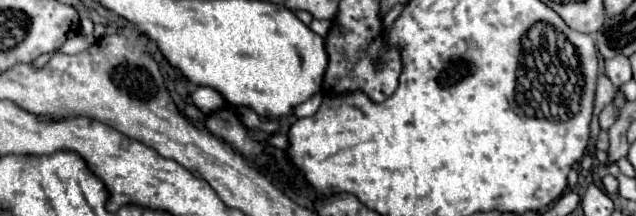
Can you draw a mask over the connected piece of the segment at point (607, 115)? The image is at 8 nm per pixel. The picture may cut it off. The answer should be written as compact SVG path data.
M606 105L606 107L602 109L602 113L600 113L600 127L602 127L604 131L608 131L618 117L620 117L618 111L616 111L612 105Z

